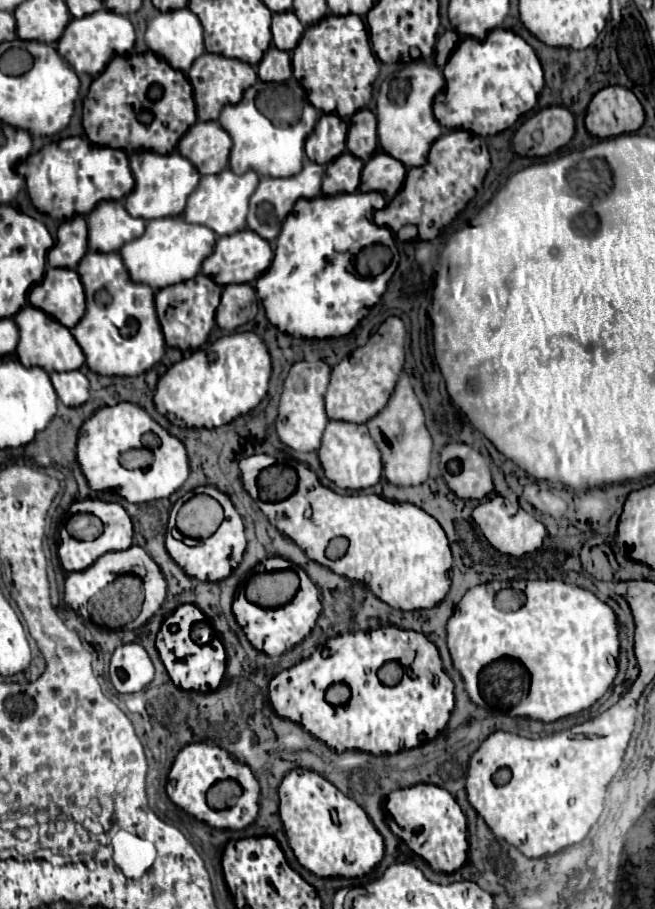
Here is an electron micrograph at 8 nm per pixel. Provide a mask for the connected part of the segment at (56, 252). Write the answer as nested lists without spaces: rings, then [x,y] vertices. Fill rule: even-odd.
[[[83,217],[63,221],[57,231],[57,243],[51,247],[47,261],[51,267],[75,269],[87,251],[87,223]]]

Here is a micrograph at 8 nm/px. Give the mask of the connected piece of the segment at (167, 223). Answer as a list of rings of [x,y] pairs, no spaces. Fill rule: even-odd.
[[[163,217],[147,221],[145,233],[139,239],[129,241],[121,249],[121,257],[133,281],[145,283],[153,287],[153,291],[159,291],[161,287],[193,279],[201,271],[201,263],[205,261],[205,257],[213,253],[215,241],[217,235],[209,231],[209,227],[191,225],[183,217]]]

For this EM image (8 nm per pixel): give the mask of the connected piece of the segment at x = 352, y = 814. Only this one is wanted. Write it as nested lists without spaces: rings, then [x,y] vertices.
[[[293,769],[285,775],[278,789],[279,816],[283,821],[289,845],[297,861],[317,877],[363,877],[384,856],[384,840],[375,829],[371,819],[352,798],[343,794],[322,775],[307,769]]]

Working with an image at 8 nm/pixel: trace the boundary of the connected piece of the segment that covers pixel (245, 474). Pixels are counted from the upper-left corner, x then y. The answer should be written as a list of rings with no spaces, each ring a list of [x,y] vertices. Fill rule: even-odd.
[[[271,455],[241,459],[243,487],[253,499],[257,499],[259,487],[259,499],[273,501],[259,505],[259,509],[269,517],[271,525],[293,539],[313,561],[347,579],[365,583],[381,601],[395,609],[429,609],[447,595],[451,585],[451,549],[445,531],[429,513],[413,503],[387,501],[379,495],[339,495],[321,485],[303,463],[295,461],[293,467],[273,463],[277,459]],[[337,535],[345,535],[351,545],[345,557],[329,561],[325,547]]]

